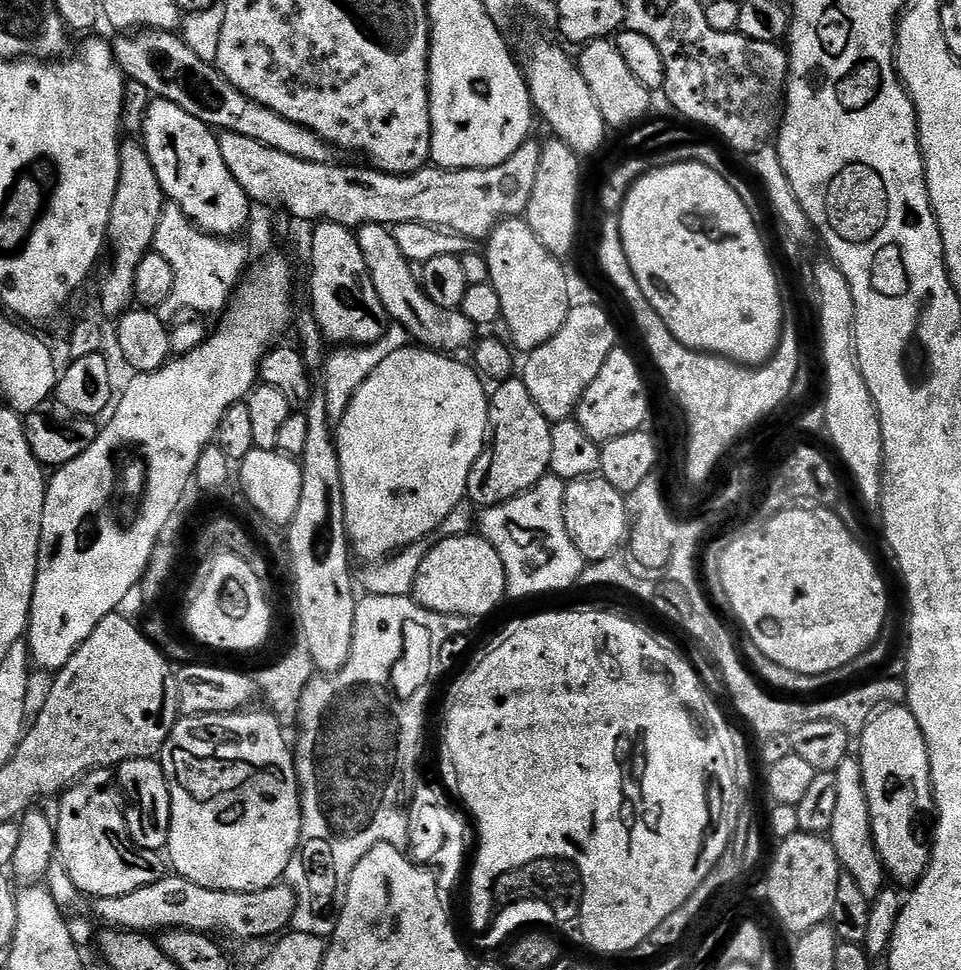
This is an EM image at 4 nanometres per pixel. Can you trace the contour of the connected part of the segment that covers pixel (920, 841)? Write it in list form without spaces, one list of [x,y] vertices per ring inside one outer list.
[[[906,706],[887,708],[873,716],[866,730],[858,737],[860,752],[858,759],[862,766],[862,782],[866,786],[866,802],[870,802],[870,822],[878,854],[882,858],[887,875],[901,885],[915,885],[921,880],[928,863],[932,860],[932,841],[934,839],[934,817],[936,799],[932,793],[932,775],[926,738],[918,726],[918,718]]]

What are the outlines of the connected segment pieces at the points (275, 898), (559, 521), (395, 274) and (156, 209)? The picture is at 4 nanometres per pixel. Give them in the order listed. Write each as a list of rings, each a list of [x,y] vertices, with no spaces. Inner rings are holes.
[[[166,874],[150,886],[142,886],[142,890],[130,890],[130,894],[118,894],[118,898],[93,899],[91,904],[93,914],[105,929],[160,934],[173,928],[185,928],[205,934],[225,932],[228,936],[237,936],[240,942],[260,942],[270,938],[266,936],[279,937],[291,925],[296,891],[281,882],[253,892],[215,892],[198,886],[198,882],[190,882],[185,876]]]
[[[543,476],[538,483],[528,492],[524,492],[520,496],[514,497],[512,500],[506,501],[504,504],[496,504],[493,508],[485,508],[478,516],[478,532],[483,536],[486,542],[490,542],[490,546],[494,546],[494,550],[498,550],[498,558],[502,558],[504,569],[506,570],[506,586],[508,587],[507,595],[512,596],[544,596],[547,592],[564,592],[568,587],[575,585],[586,565],[585,558],[582,554],[578,554],[578,550],[574,546],[574,542],[570,542],[570,534],[566,534],[566,518],[562,518],[562,506],[564,505],[564,486],[565,481],[559,480],[557,476]]]
[[[363,224],[356,232],[358,246],[362,246],[362,258],[366,258],[366,270],[370,270],[370,282],[374,282],[374,290],[378,290],[378,298],[384,307],[384,315],[392,324],[402,326],[408,331],[409,337],[417,345],[423,346],[433,352],[445,354],[460,354],[460,351],[471,349],[478,336],[478,329],[466,314],[462,314],[459,308],[443,308],[425,294],[417,273],[410,267],[410,261],[398,250],[398,242],[392,237],[392,228],[382,224]]]
[[[132,138],[125,139],[120,146],[120,177],[106,237],[110,248],[116,253],[100,284],[100,308],[111,318],[119,318],[133,307],[134,274],[138,274],[138,262],[142,262],[146,253],[153,251],[154,234],[158,230],[165,203],[166,197],[158,182],[158,174],[154,174],[154,166],[150,166],[143,143]]]

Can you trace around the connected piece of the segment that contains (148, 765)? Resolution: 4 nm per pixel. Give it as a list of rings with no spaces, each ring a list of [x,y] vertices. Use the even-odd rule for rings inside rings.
[[[147,756],[124,760],[115,769],[114,780],[122,797],[124,817],[128,823],[130,838],[140,848],[151,852],[163,853],[170,838],[170,818],[172,803],[170,802],[170,786],[166,782],[164,767],[159,759]],[[120,784],[120,788],[119,788]]]

